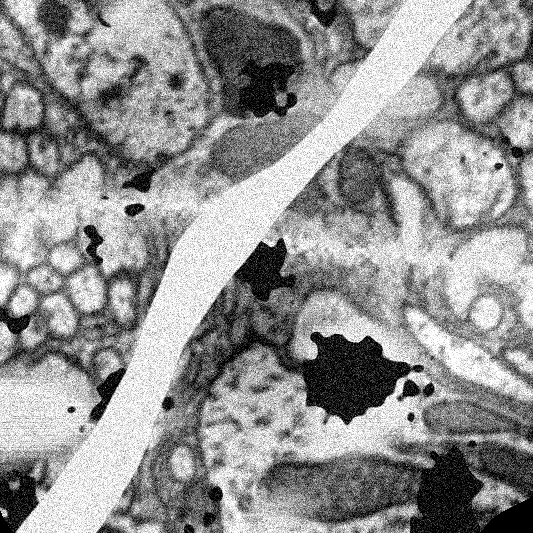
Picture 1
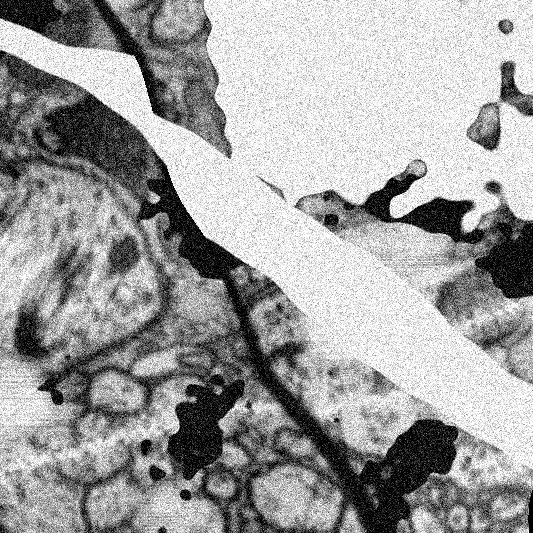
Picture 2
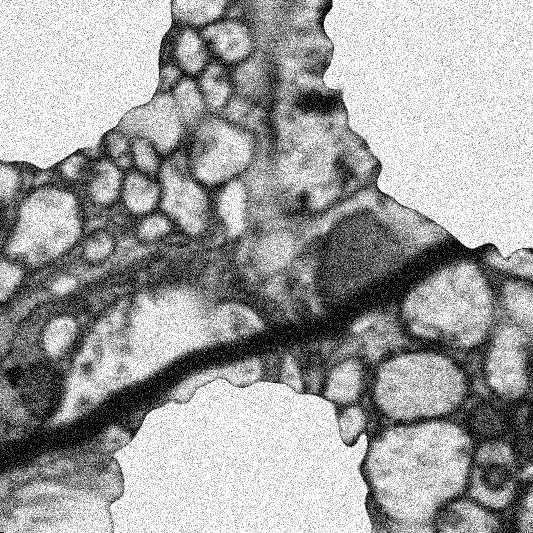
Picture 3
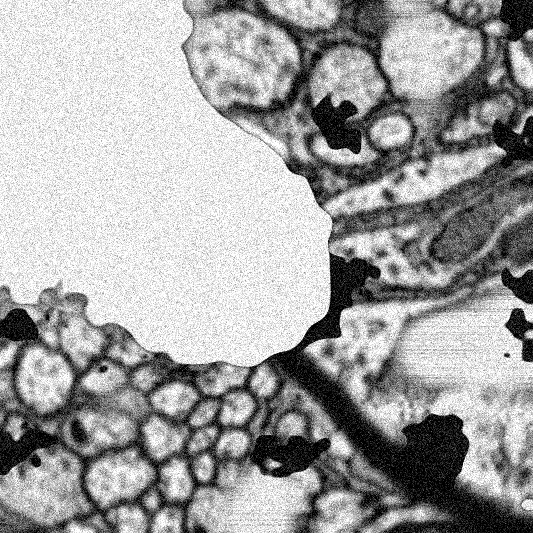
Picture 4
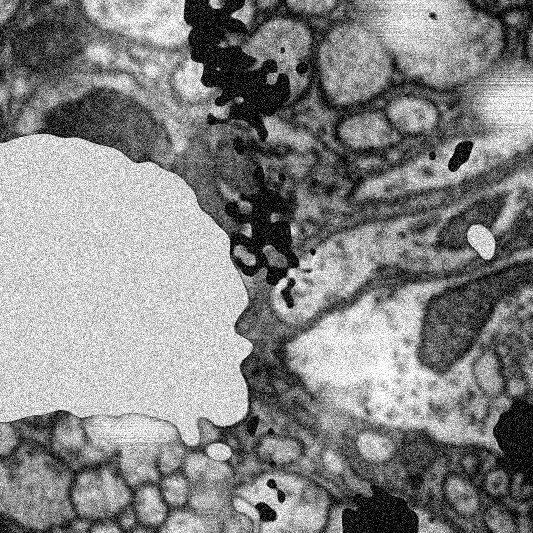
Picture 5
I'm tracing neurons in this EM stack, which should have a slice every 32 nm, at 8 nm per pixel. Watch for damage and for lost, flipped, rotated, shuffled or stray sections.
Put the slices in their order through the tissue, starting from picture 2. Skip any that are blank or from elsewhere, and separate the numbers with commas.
2, 5, 3, 1, 4

